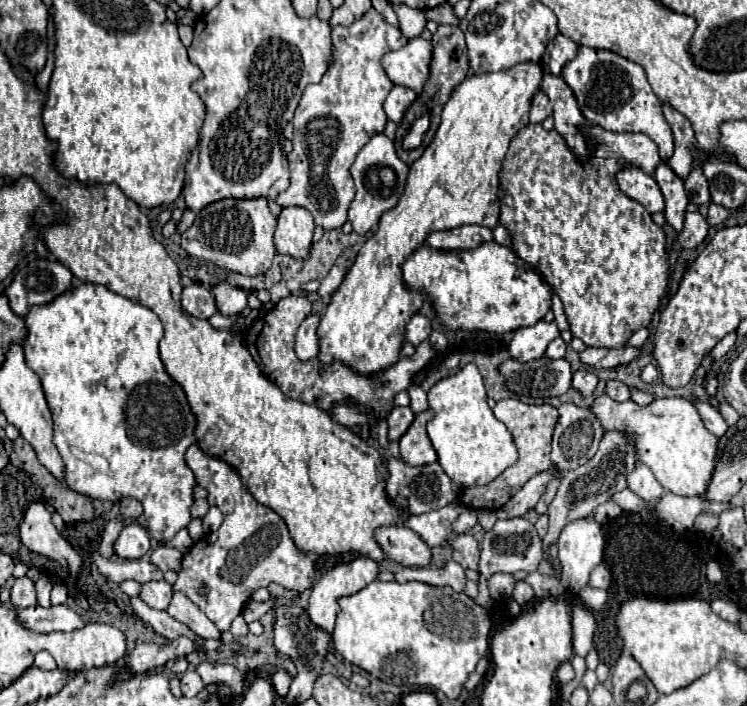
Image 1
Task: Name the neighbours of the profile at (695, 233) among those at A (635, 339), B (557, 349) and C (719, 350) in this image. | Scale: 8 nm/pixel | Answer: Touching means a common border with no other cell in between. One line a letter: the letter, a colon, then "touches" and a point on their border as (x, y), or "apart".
A: apart
B: apart
C: apart

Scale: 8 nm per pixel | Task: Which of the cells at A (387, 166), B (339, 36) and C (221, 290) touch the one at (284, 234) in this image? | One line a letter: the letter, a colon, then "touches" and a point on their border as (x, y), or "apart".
A: apart
B: touches (306, 209)
C: apart

